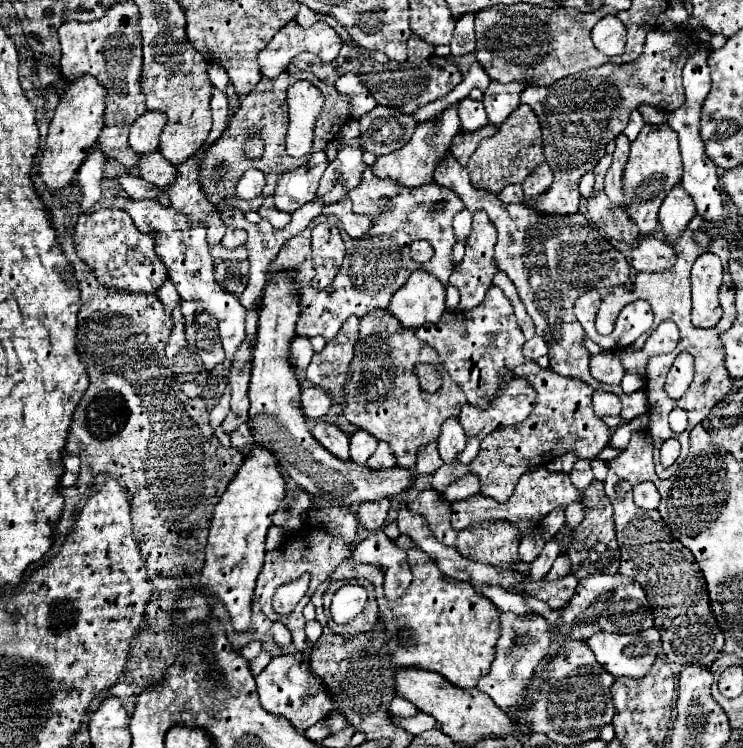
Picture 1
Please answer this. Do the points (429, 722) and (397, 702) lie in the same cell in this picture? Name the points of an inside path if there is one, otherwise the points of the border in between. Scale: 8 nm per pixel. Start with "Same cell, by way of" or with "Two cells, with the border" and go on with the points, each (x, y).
Two cells, with the border (389, 713), (392, 713), (395, 717), (398, 717), (399, 719), (408, 719), (412, 716), (415, 716), (419, 711)

